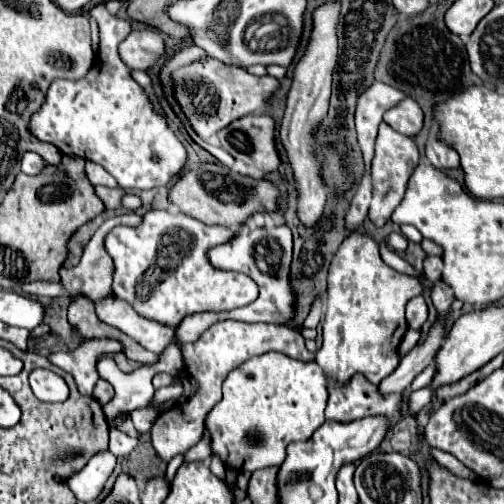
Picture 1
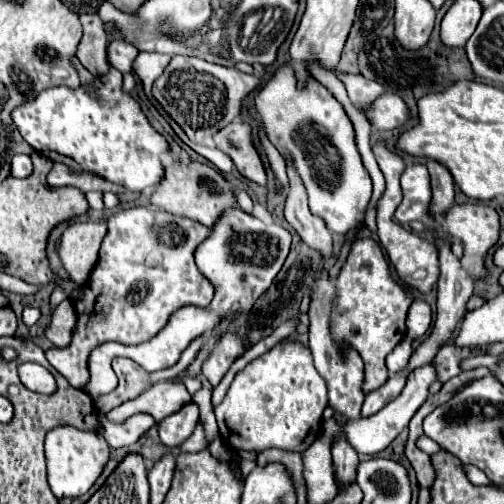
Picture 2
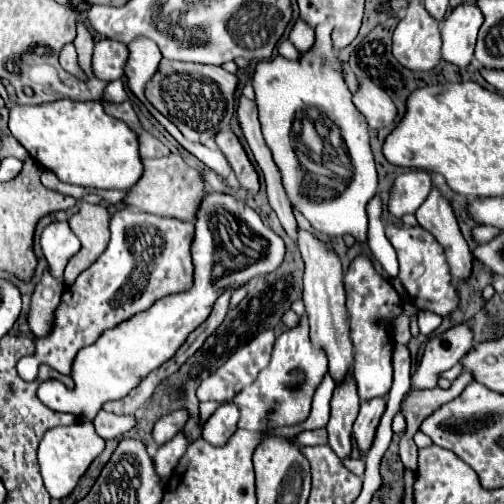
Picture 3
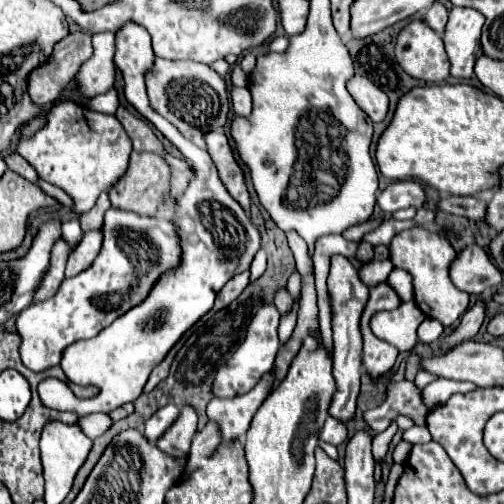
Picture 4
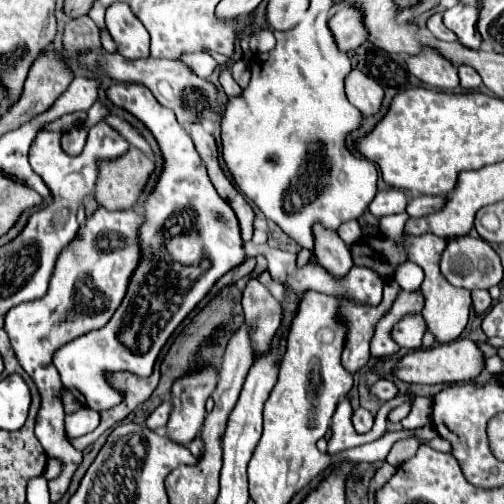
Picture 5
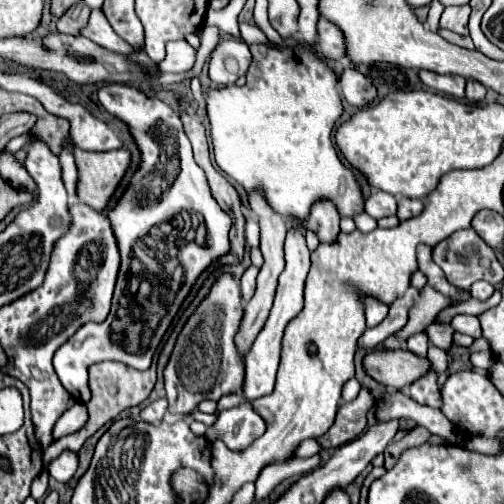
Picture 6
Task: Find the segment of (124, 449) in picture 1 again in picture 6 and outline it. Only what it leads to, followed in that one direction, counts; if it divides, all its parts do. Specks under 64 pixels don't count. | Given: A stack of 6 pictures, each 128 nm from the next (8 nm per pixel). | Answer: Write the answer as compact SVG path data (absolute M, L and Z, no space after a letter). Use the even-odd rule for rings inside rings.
M74 404L70 410L66 410L60 420L56 422L56 428L52 430L52 438L60 440L66 434L72 434L76 430L80 430L88 420L88 412L84 404Z

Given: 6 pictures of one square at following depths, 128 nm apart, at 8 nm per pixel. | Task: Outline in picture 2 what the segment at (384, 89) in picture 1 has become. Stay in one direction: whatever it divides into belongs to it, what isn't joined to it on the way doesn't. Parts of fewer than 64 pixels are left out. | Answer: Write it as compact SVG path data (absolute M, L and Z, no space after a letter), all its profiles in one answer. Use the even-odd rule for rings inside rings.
M336 68L332 72L338 76L338 80L342 80L342 84L348 90L348 96L350 96L352 104L358 106L358 108L368 106L372 100L376 100L384 92L384 88L378 82L368 80L360 74L346 74L346 72L340 72Z

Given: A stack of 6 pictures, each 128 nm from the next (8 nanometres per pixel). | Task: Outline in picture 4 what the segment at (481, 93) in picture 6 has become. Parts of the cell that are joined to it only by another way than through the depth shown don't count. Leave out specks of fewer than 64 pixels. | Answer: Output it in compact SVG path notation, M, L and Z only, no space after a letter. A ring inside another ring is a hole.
M452 8L444 32L444 46L454 78L472 78L474 62L482 54L480 30L484 16L474 8Z

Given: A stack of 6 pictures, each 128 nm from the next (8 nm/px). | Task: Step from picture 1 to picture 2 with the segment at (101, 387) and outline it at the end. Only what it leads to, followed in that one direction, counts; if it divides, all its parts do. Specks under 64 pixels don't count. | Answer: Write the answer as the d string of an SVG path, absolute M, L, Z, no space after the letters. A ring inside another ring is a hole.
M204 334L204 336L198 336L198 338L182 352L180 360L178 360L172 368L166 368L166 370L160 370L160 372L152 372L152 374L144 372L136 362L132 362L132 360L128 360L128 358L116 358L116 360L114 360L114 372L118 374L120 384L118 384L118 388L116 388L114 392L110 392L108 396L102 396L102 398L96 402L96 410L98 410L98 412L102 410L102 412L106 414L106 412L110 412L110 410L116 408L116 406L120 406L120 404L124 404L124 402L128 402L128 400L134 400L134 398L140 396L148 386L178 376L180 372L184 372L184 370L192 364L192 360L196 358L198 350L200 350L202 344L204 344L204 338L206 338L206 334Z

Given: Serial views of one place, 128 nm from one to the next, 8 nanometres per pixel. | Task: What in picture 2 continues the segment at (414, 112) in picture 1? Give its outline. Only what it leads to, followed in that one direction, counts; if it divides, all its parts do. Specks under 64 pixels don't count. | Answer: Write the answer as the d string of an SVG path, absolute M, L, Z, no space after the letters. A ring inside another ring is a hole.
M390 92L378 96L372 104L368 104L368 108L360 112L366 116L374 130L394 130L408 120L408 108L404 100Z

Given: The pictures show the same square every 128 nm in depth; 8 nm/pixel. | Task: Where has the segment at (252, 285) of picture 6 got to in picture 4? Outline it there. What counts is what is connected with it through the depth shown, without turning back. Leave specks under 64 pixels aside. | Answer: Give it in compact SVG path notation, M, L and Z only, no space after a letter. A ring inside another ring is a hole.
M262 304L258 308L256 316L252 316L252 320L248 324L248 332L246 332L244 342L232 354L232 358L226 362L226 366L220 368L220 372L218 372L218 376L214 380L214 396L234 398L234 396L246 394L248 390L252 390L258 384L262 374L274 366L274 358L276 358L276 352L280 348L278 334L276 334L278 320L280 320L280 312L278 312L276 304Z

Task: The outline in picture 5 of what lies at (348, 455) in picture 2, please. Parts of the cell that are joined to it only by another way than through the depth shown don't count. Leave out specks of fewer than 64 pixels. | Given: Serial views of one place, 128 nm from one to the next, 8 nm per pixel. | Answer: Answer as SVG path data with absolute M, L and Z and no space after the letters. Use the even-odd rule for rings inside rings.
M316 224L314 254L320 260L320 264L336 276L346 274L354 266L348 246L338 236L338 232L328 232L328 228L320 228L320 224ZM340 300L340 310L348 326L348 338L342 352L342 364L350 372L358 372L370 358L368 352L368 340L372 340L372 324L384 316L384 308L370 308L370 306L358 306L354 302Z

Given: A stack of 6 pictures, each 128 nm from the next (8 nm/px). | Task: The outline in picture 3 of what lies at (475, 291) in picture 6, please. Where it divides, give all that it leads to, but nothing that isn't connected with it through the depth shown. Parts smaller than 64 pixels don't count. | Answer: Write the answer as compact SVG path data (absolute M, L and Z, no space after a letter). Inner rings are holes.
M456 324L444 334L428 340L417 370L412 374L412 388L428 389L437 386L438 374L458 364L474 346L474 332L466 324Z

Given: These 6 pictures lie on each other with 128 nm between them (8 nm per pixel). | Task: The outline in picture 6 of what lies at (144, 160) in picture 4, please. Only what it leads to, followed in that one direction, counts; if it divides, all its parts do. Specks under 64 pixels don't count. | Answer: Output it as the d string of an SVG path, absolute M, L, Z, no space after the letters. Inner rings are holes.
M74 146L72 154L78 168L78 200L90 208L104 210L130 164L130 152L124 148L110 152L86 152Z

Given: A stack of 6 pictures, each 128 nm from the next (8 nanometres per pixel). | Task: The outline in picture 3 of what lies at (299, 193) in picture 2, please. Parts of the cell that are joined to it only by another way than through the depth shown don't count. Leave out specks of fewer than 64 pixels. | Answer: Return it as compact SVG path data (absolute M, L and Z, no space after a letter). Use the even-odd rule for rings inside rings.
M300 230L298 246L306 264L304 272L304 304L310 322L310 338L314 344L322 346L328 354L328 370L336 382L344 378L344 374L354 364L354 348L350 342L348 328L348 312L346 312L346 290L344 290L344 272L340 260L332 248L326 248L310 232Z

